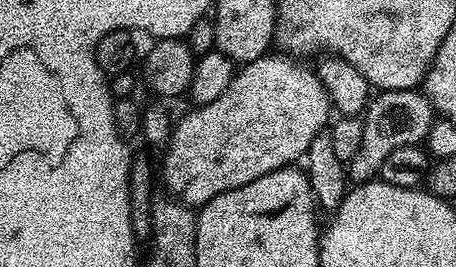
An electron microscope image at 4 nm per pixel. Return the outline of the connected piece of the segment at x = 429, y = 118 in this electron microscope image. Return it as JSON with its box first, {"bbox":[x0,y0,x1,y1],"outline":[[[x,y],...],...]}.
{"bbox":[346,89,434,182],"outline":[[[385,89],[369,100],[362,114],[361,149],[347,162],[346,172],[353,182],[373,180],[379,174],[386,155],[398,151],[398,147],[410,147],[427,142],[428,132],[434,120],[432,104],[423,92],[416,89]]]}

